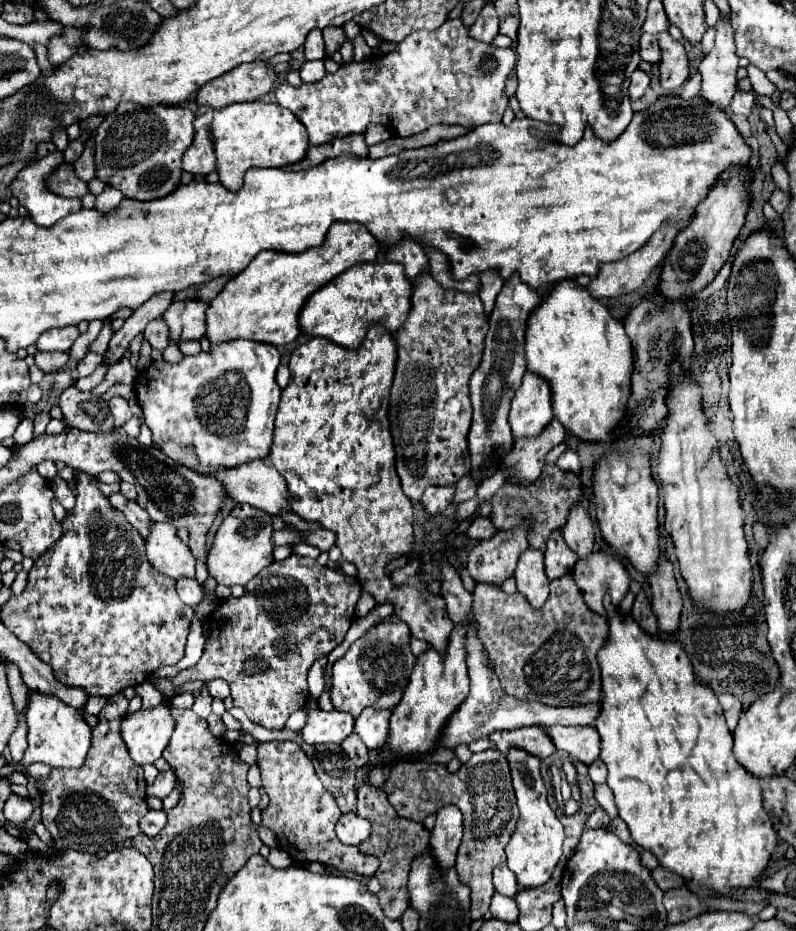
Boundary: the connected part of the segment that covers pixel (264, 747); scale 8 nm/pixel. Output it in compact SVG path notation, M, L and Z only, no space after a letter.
M293 740L259 742L257 750L257 766L261 770L263 788L269 796L269 806L261 812L261 824L275 832L279 844L277 848L285 850L299 864L321 862L341 872L373 876L379 868L379 858L373 854L363 854L357 846L347 846L337 838L335 824L341 810L337 808L335 796L323 788L305 750Z

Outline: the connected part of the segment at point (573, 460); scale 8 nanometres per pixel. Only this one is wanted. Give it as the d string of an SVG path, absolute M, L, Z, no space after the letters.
M567 448L559 460L557 460L557 466L561 466L561 470L569 470L569 472L579 472L581 470L581 464L579 464L579 456L575 450Z

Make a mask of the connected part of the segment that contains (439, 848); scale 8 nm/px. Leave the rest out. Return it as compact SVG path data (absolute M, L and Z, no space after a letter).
M447 804L437 812L435 828L431 830L431 850L441 868L455 864L455 854L463 836L463 814L455 804Z

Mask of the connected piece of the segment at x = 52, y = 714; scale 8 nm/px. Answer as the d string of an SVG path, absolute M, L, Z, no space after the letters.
M33 692L29 698L29 712L27 712L27 726L29 726L29 746L25 750L23 760L19 762L21 768L27 768L29 764L47 764L51 768L77 768L83 766L87 752L91 748L91 728L85 722L83 714L79 710L73 710L59 698Z

